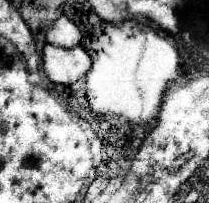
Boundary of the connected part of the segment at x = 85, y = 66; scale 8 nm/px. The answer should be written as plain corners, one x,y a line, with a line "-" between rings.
45,45
43,49
43,71
53,83
71,85
81,79
91,67
91,59
83,47
63,49
55,45

